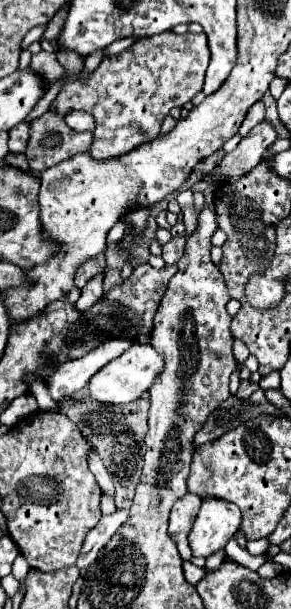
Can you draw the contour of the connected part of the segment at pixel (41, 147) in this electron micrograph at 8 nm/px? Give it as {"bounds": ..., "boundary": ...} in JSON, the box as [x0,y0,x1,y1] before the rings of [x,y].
{"bounds":[26,108,92,174],"boundary":[[[50,108],[46,114],[32,120],[30,140],[26,148],[28,166],[40,174],[62,160],[68,160],[80,152],[88,152],[90,144],[92,132],[70,130],[64,122],[64,116],[58,116],[56,110]]]}

